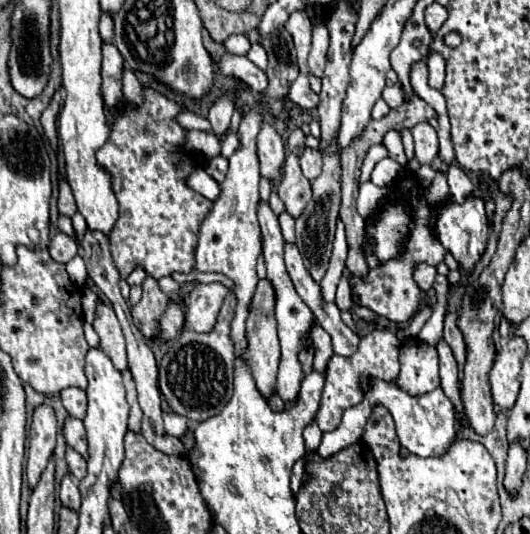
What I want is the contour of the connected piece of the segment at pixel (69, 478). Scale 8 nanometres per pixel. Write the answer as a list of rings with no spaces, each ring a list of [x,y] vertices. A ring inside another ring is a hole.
[[[65,475],[65,477],[63,477],[61,489],[59,489],[59,499],[61,499],[63,505],[73,507],[75,511],[79,509],[79,505],[81,505],[81,495],[79,495],[79,485],[77,485],[77,481],[73,479],[73,475]]]

